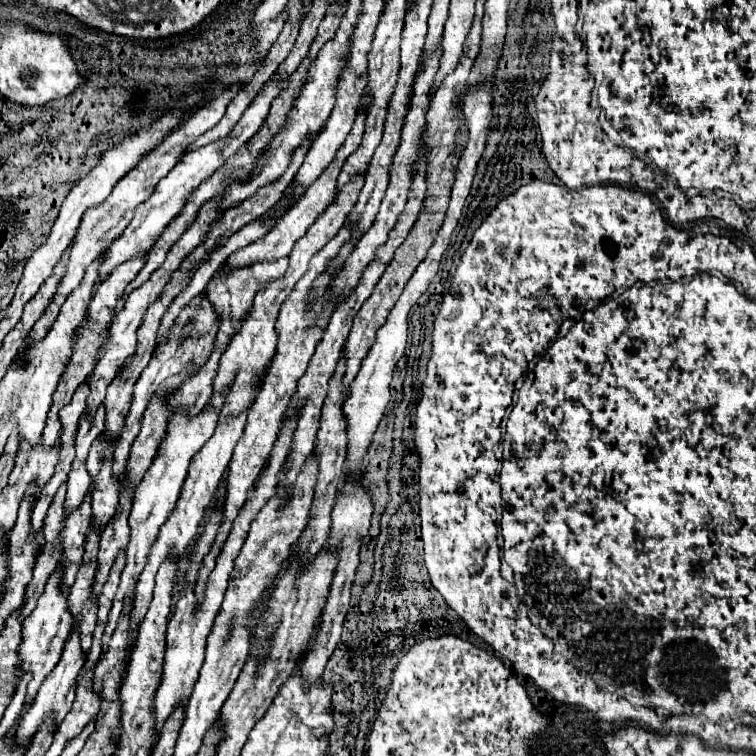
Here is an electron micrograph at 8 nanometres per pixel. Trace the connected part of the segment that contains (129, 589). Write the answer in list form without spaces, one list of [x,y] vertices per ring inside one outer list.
[[[215,397],[213,399],[213,409],[201,411],[201,415],[197,415],[193,419],[187,419],[185,411],[179,411],[177,415],[173,415],[173,419],[169,421],[169,429],[167,429],[167,435],[165,435],[163,443],[161,443],[161,449],[159,449],[157,457],[153,459],[151,467],[147,469],[145,477],[141,479],[141,483],[135,489],[133,507],[131,507],[131,513],[129,513],[131,535],[129,535],[129,543],[127,543],[127,549],[125,549],[125,555],[127,555],[125,557],[125,569],[121,573],[119,591],[115,595],[115,601],[113,601],[113,607],[111,607],[111,613],[109,613],[109,621],[105,625],[105,633],[103,633],[103,653],[109,647],[109,639],[111,639],[115,627],[117,627],[121,615],[123,615],[125,603],[135,597],[137,575],[141,575],[141,571],[145,569],[145,563],[147,563],[151,545],[157,541],[157,535],[159,535],[165,519],[169,519],[169,515],[173,511],[173,505],[177,503],[177,499],[181,495],[181,487],[183,487],[183,481],[185,481],[185,475],[187,475],[187,469],[189,469],[189,463],[191,463],[193,455],[209,441],[209,437],[215,431],[217,413],[221,409],[221,403],[223,403],[223,399],[221,397]]]

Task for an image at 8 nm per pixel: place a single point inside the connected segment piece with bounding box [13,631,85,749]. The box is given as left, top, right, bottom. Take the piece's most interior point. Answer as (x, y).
(56, 694)

